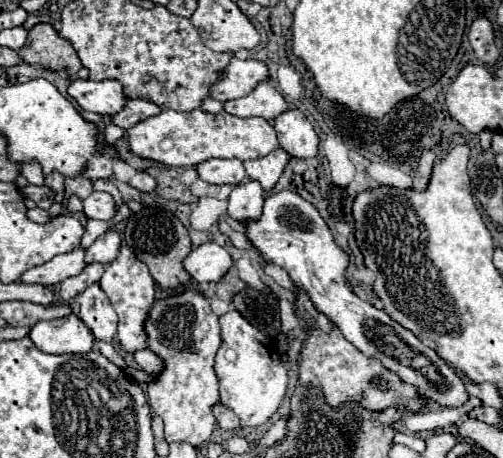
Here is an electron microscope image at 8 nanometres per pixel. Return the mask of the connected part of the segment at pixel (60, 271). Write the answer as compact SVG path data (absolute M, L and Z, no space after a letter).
M76 248L68 254L60 254L54 256L52 260L48 260L42 266L34 266L30 270L26 270L20 276L20 282L24 284L42 284L42 286L56 286L60 282L64 282L70 276L76 276L82 272L84 268L84 250Z

